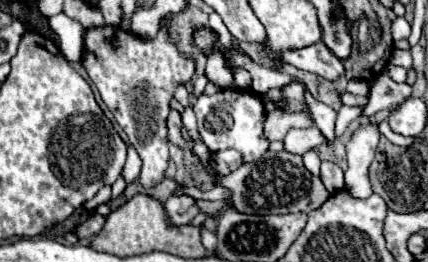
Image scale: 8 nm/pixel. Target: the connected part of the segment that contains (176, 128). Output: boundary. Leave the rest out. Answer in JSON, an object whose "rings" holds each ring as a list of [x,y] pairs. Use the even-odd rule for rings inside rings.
{"rings":[[[177,110],[169,112],[169,116],[167,116],[167,130],[169,130],[169,140],[175,142],[175,144],[181,144],[181,140],[183,140],[183,136],[181,136],[183,124],[181,124],[181,114]]]}

